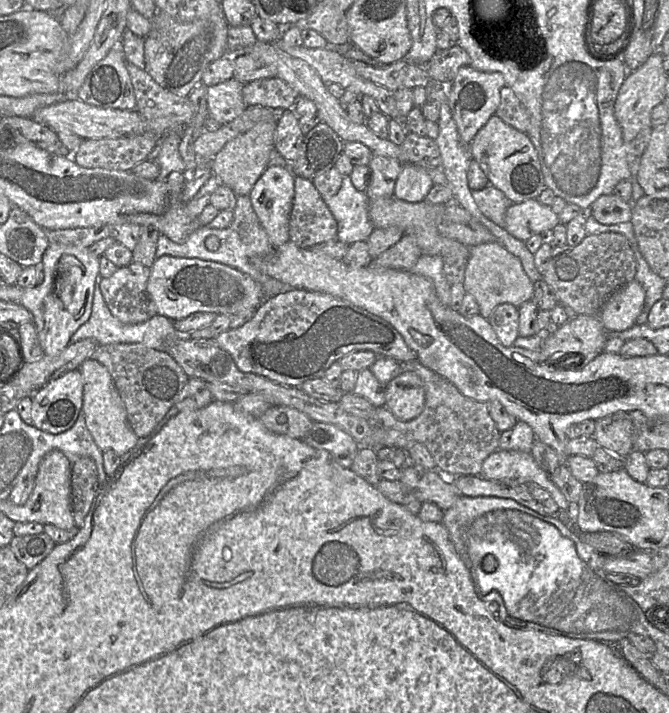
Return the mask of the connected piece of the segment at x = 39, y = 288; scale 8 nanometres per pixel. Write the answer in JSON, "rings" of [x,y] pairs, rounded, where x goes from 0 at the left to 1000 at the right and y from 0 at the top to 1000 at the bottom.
{"rings":[[[73,342],[64,355],[64,394],[33,405],[30,428],[49,445],[64,496],[81,499],[105,481],[111,466],[135,445],[141,398],[148,384],[148,362],[132,348],[111,344]]]}

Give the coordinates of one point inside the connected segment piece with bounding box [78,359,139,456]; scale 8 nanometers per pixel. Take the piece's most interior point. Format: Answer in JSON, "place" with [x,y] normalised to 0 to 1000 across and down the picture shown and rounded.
{"place":[157,583]}

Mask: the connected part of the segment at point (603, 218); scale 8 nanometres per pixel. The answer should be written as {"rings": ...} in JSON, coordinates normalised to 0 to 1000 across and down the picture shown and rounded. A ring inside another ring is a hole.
{"rings":[[[909,272],[895,275],[877,297],[897,314],[916,316],[940,311],[945,289],[946,286],[936,285],[928,278]]]}

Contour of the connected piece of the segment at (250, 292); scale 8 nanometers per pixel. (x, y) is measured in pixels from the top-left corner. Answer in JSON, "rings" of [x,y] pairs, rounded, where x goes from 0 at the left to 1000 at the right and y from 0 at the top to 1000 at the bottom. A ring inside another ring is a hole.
{"rings":[[[253,358],[232,363],[223,380],[220,411],[235,442],[269,449],[293,438],[350,442],[368,433],[384,433],[395,422],[390,401],[369,384],[347,374],[294,362]]]}

